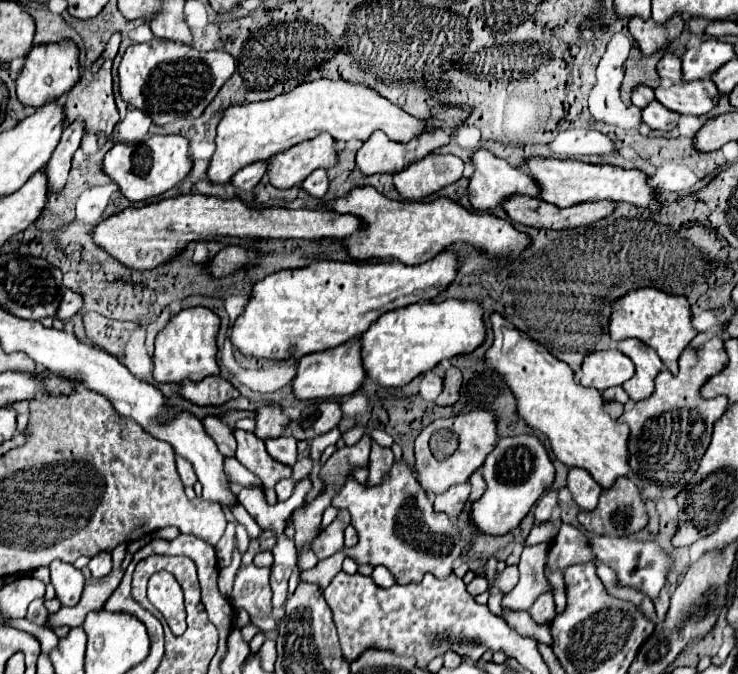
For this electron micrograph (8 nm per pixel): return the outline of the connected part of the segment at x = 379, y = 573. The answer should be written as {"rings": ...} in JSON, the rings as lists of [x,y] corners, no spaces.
{"rings":[[[377,566],[377,568],[373,570],[371,578],[373,578],[373,580],[375,580],[375,584],[377,584],[377,586],[381,586],[381,588],[391,588],[391,586],[393,586],[393,582],[395,582],[393,574],[389,574],[389,570],[387,570],[385,566]]]}

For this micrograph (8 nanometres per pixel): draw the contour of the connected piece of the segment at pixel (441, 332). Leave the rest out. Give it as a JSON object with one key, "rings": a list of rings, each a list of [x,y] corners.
{"rings":[[[445,300],[445,302],[419,302],[409,304],[379,316],[367,332],[359,336],[361,342],[361,358],[365,376],[375,380],[383,388],[399,388],[409,384],[415,376],[431,370],[439,360],[451,358],[457,354],[465,354],[475,350],[485,340],[485,326],[483,326],[483,310],[477,302],[461,302],[461,300]]]}

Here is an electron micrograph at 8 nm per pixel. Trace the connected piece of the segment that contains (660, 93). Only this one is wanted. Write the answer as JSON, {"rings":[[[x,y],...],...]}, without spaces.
{"rings":[[[711,78],[673,84],[671,88],[655,88],[655,98],[669,110],[679,114],[703,116],[719,102],[719,90]]]}

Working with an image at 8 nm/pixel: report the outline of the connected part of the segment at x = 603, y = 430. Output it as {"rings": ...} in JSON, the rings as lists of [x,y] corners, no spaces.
{"rings":[[[493,312],[491,320],[495,338],[485,352],[485,366],[493,368],[507,382],[517,400],[517,414],[527,422],[527,426],[549,440],[553,454],[563,464],[585,468],[603,488],[611,488],[619,476],[627,476],[629,464],[625,440],[629,430],[615,422],[623,412],[623,404],[603,400],[603,394],[595,388],[579,386],[571,366],[555,358],[535,340],[523,340],[509,354],[503,354],[501,326],[507,326],[507,320],[499,312]]]}

